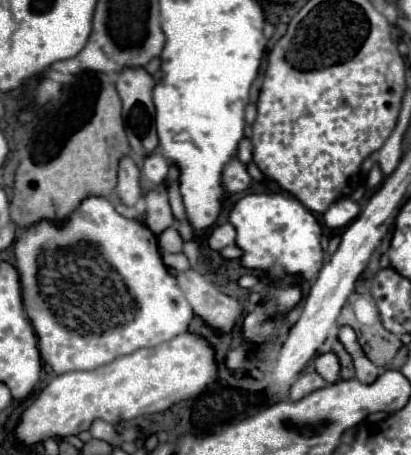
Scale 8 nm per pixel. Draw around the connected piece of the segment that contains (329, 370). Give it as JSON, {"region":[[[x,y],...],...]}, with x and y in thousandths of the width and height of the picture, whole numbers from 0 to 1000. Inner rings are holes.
{"region":[[[788,774],[764,787],[764,813],[798,840],[813,844],[827,831],[827,791],[813,774]]]}

